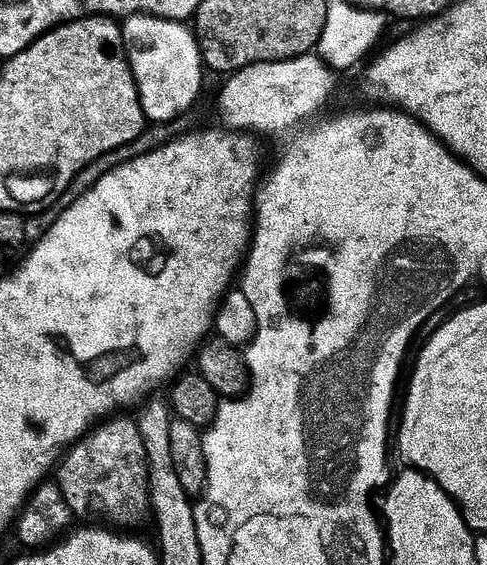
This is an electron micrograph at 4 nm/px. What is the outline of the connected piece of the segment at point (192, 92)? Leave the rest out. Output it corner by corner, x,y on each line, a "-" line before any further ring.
129,16
123,21
124,49
128,51
128,61
134,74
134,82
138,86
138,94
142,102
142,110
150,122
176,122
196,104
200,91
204,88
203,55
195,31
187,23
179,20
164,20
160,16

